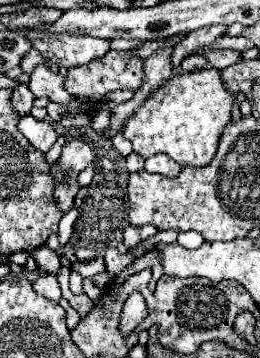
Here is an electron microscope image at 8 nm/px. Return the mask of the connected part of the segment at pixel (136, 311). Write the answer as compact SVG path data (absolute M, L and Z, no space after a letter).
M133 292L125 304L123 304L123 312L121 312L121 322L119 322L119 332L123 336L129 336L145 318L149 316L147 312L147 304L143 300L143 296L139 292Z

